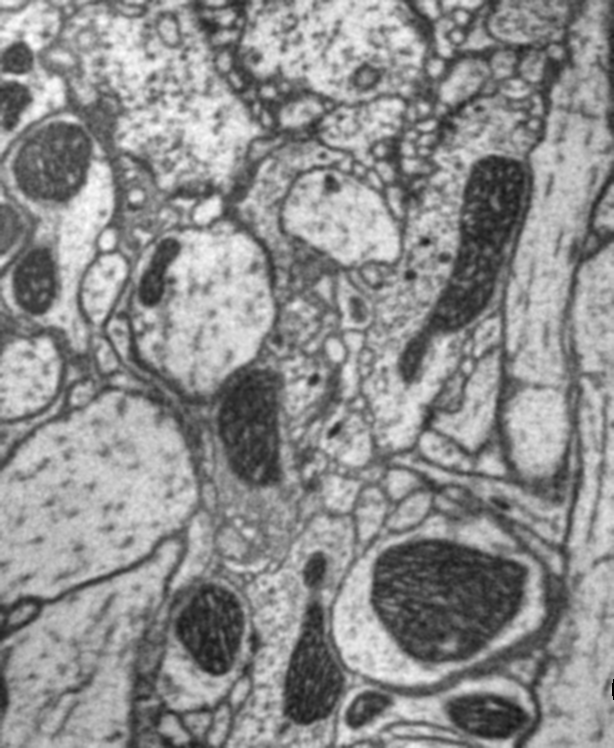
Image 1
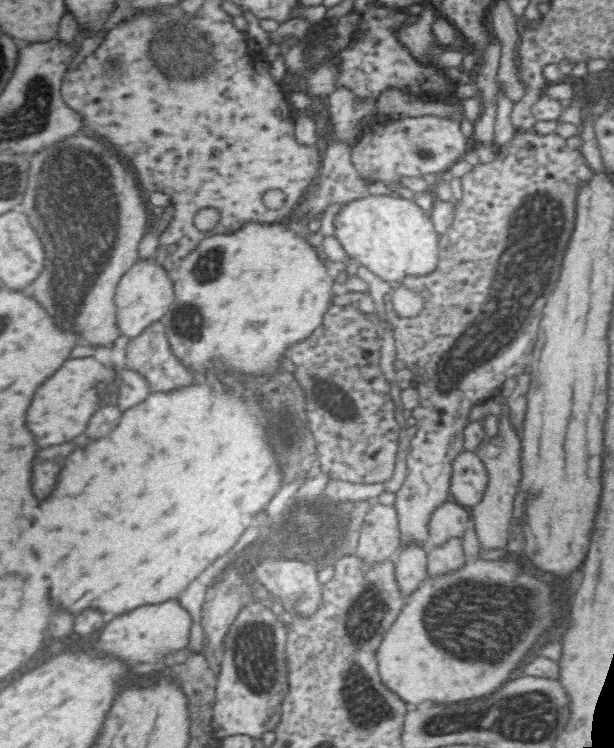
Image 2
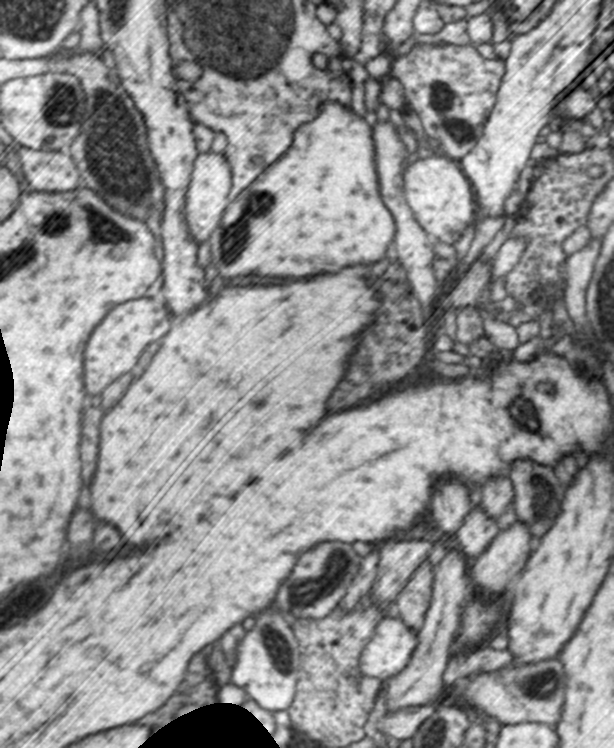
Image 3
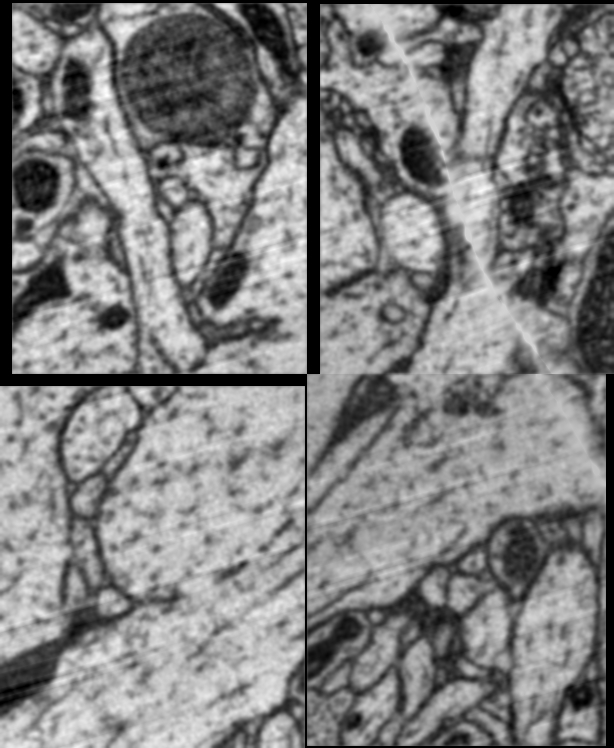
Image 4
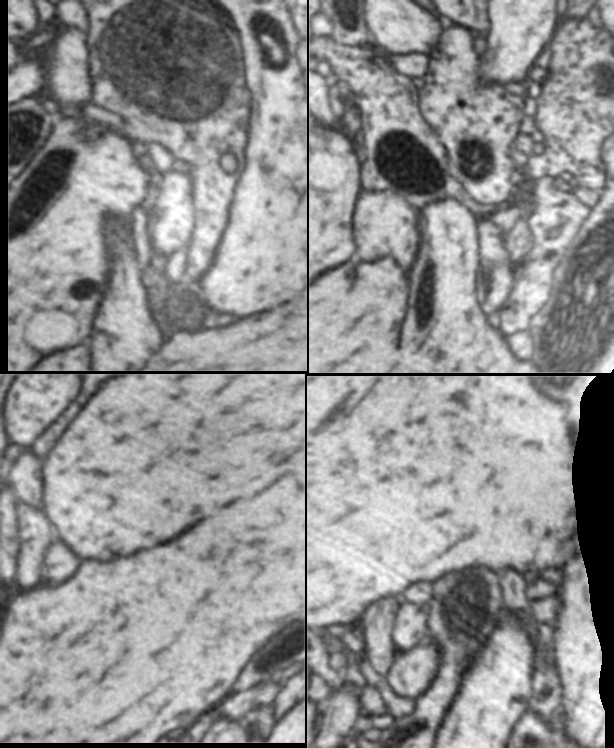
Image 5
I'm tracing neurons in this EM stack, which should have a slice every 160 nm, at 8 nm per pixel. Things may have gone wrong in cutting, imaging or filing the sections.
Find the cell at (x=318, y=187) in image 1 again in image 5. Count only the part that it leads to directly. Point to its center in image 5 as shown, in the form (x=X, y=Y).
(x=383, y=224)

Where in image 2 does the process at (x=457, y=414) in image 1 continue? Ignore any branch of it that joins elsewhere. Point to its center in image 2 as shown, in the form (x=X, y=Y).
(x=492, y=518)

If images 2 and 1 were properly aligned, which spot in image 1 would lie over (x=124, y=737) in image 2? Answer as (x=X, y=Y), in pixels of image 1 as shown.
(x=51, y=720)

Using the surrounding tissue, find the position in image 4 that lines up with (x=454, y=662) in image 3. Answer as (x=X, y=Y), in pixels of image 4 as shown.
(x=461, y=691)

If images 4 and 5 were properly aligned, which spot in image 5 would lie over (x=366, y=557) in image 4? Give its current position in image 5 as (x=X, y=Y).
(x=313, y=558)

